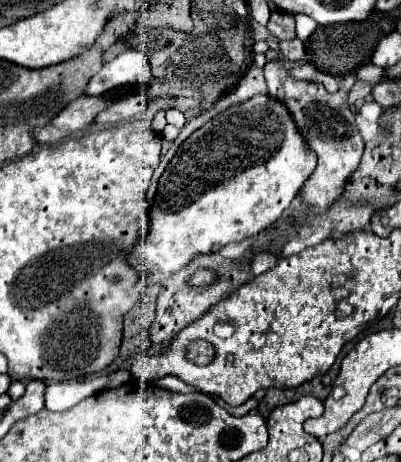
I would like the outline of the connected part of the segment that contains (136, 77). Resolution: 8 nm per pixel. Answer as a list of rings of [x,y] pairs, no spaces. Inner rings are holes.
[[[125,50],[89,80],[85,96],[101,96],[117,86],[127,84],[149,84],[153,80],[149,60],[141,50]]]

